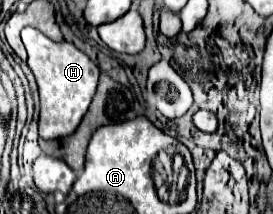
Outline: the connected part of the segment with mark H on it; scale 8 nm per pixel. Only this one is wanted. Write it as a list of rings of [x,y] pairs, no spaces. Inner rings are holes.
[[[34,27],[22,31],[22,41],[28,51],[28,67],[38,81],[40,91],[40,137],[42,139],[62,139],[76,131],[88,105],[96,93],[100,69],[98,65],[72,43],[54,43],[44,37]]]

